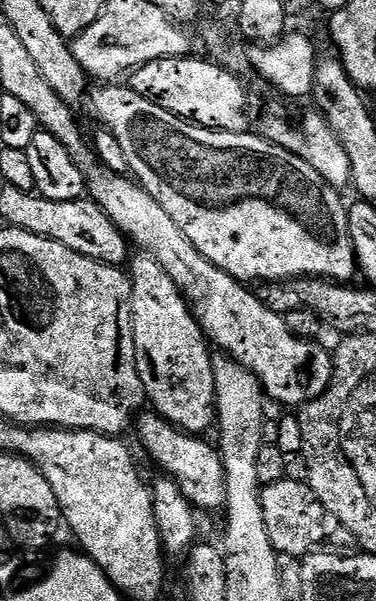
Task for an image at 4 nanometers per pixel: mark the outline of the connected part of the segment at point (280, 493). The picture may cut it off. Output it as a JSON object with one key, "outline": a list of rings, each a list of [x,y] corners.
{"outline":[[[286,477],[262,488],[259,496],[263,512],[265,513],[265,525],[269,533],[269,541],[273,541],[275,550],[280,555],[304,556],[312,554],[322,543],[331,539],[332,548],[343,549],[346,543],[352,542],[349,532],[342,527],[336,519],[321,505],[321,501],[313,493],[313,489],[306,482]]]}

